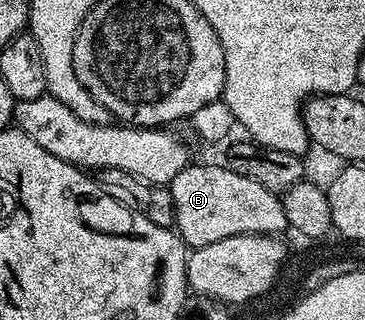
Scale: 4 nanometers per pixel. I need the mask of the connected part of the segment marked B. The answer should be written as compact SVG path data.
M188 164L168 184L171 204L174 207L174 223L176 233L187 247L197 248L216 244L216 240L224 240L237 234L260 234L263 232L282 232L287 229L286 217L281 199L275 191L256 184L256 180L248 180L248 176L240 176L232 172L224 164L218 166L194 166Z

